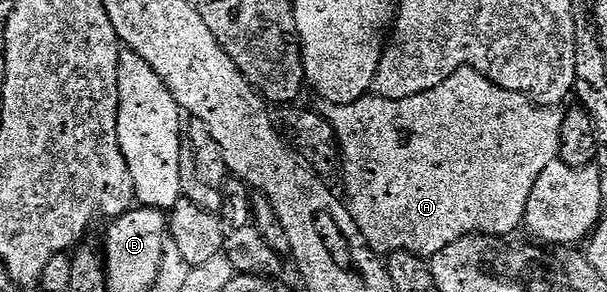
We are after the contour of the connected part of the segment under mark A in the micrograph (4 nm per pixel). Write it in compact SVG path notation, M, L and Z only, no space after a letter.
M472 67L457 69L448 79L444 79L441 85L425 93L417 93L413 97L404 99L364 97L352 103L331 105L326 109L328 111L325 111L325 118L335 136L341 163L343 159L343 171L347 174L347 187L351 190L351 203L349 202L351 219L362 235L363 242L376 253L404 251L430 257L445 249L445 245L464 239L466 235L492 237L491 235L513 234L515 230L520 230L523 208L527 206L531 186L537 181L541 169L545 169L545 165L556 162L559 154L559 129L562 121L560 112L555 107L537 107L525 96L493 85L493 81L489 81Z

